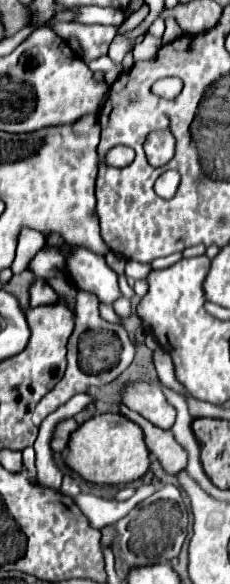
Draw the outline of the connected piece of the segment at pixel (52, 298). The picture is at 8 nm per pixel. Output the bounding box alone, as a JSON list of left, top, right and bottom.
[31,280,59,306]

